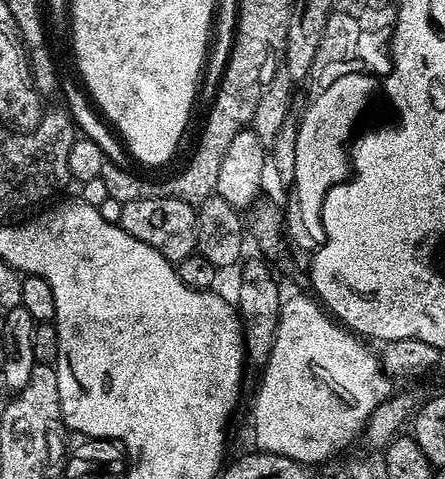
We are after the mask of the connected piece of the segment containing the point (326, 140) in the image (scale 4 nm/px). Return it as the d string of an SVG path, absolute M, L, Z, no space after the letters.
M357 70L344 74L323 93L313 97L298 124L292 187L298 195L296 203L300 210L302 230L311 241L321 242L326 238L326 231L322 225L322 207L330 188L333 184L338 184L338 176L342 176L342 140L346 140L350 124L354 124L354 116L358 116L362 100L372 100L375 95L373 78L365 76L362 72Z

